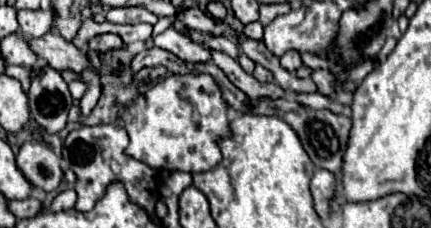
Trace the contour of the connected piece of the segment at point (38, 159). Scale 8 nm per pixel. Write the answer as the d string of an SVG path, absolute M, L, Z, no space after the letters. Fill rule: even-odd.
M24 142L16 156L16 164L36 188L42 188L46 192L56 190L62 180L60 160L44 142Z

